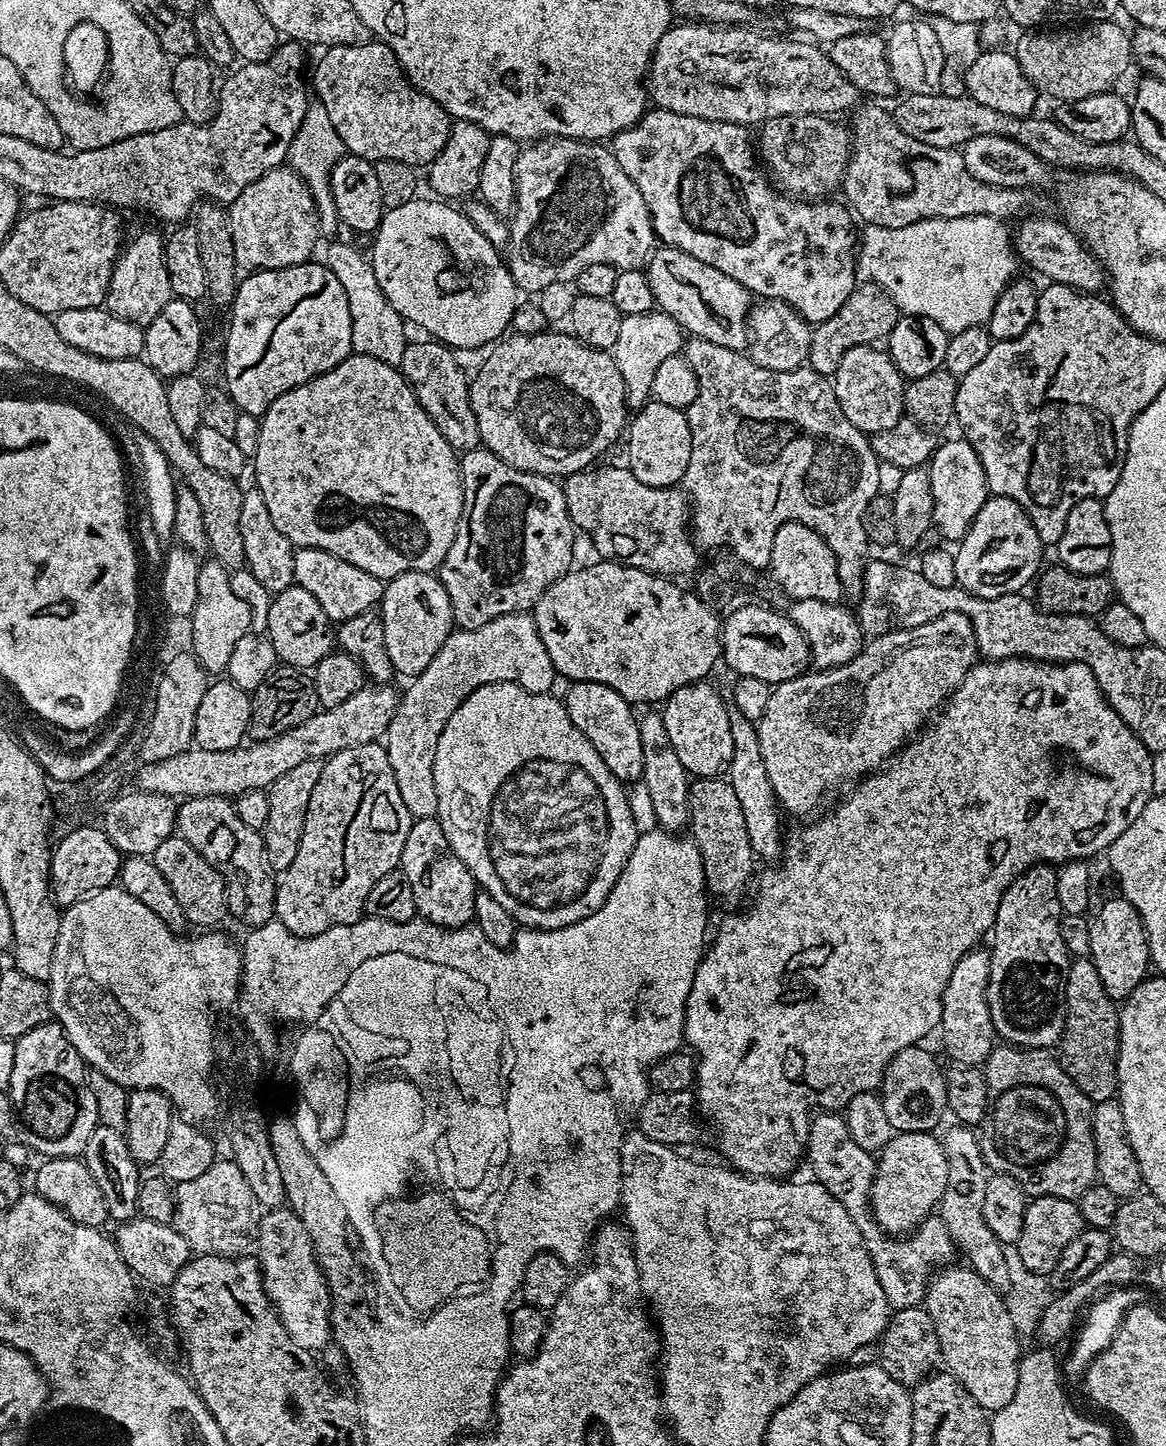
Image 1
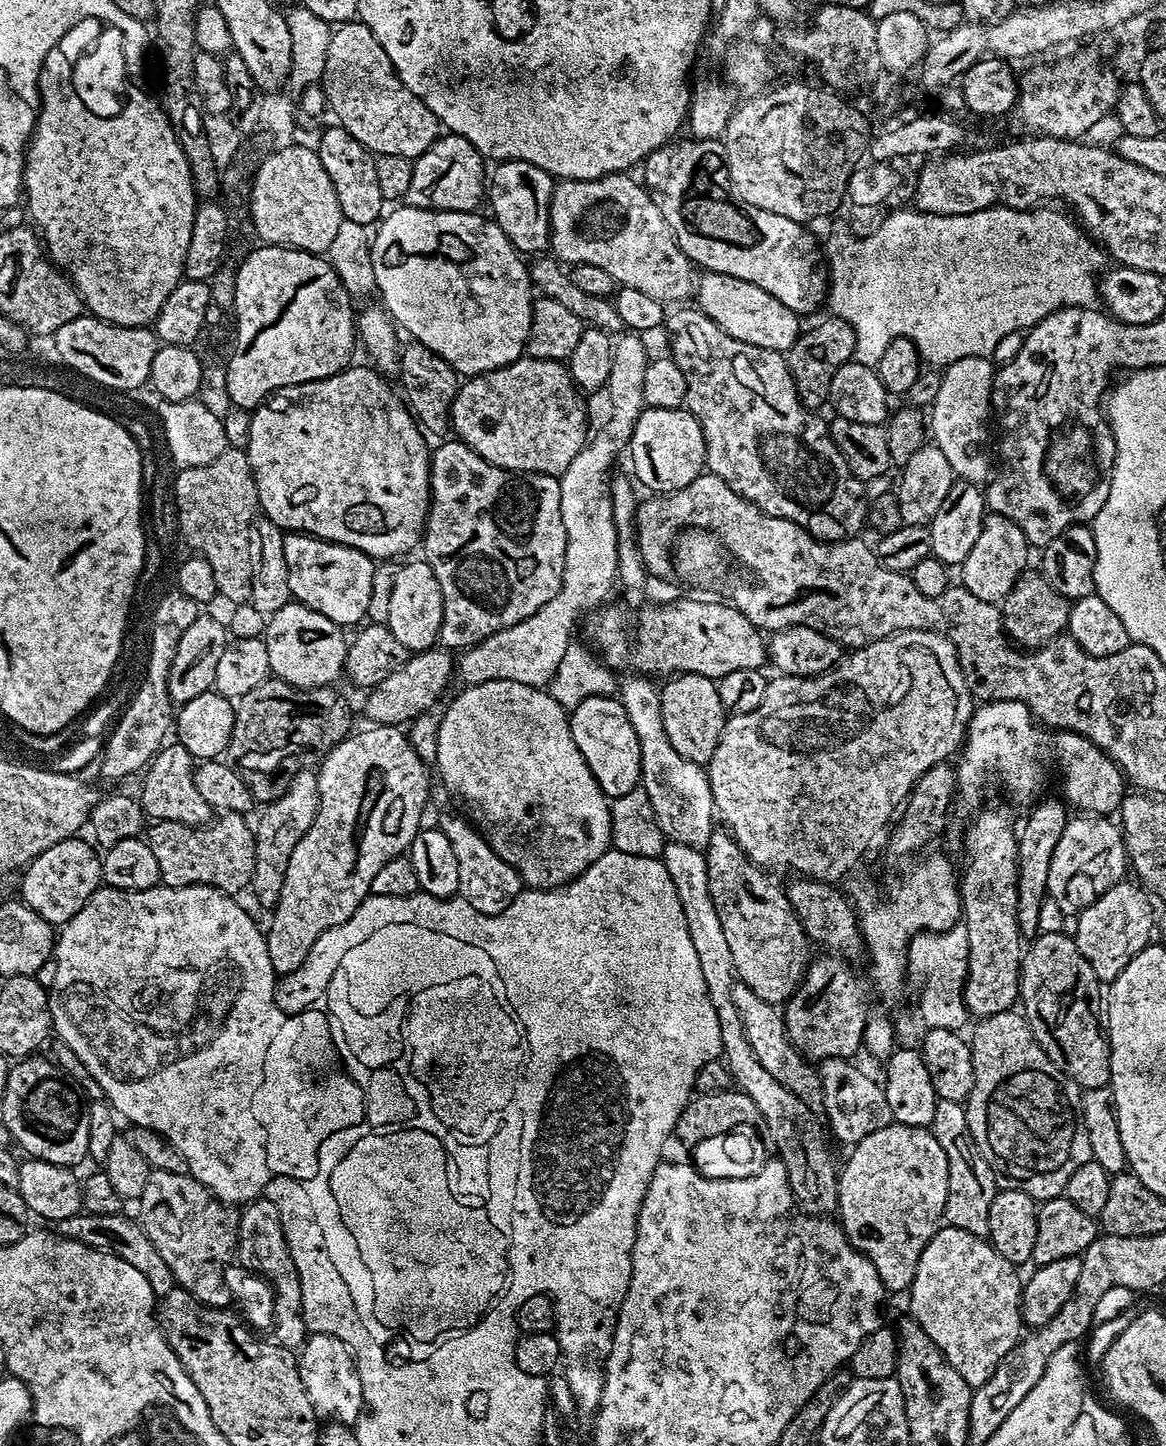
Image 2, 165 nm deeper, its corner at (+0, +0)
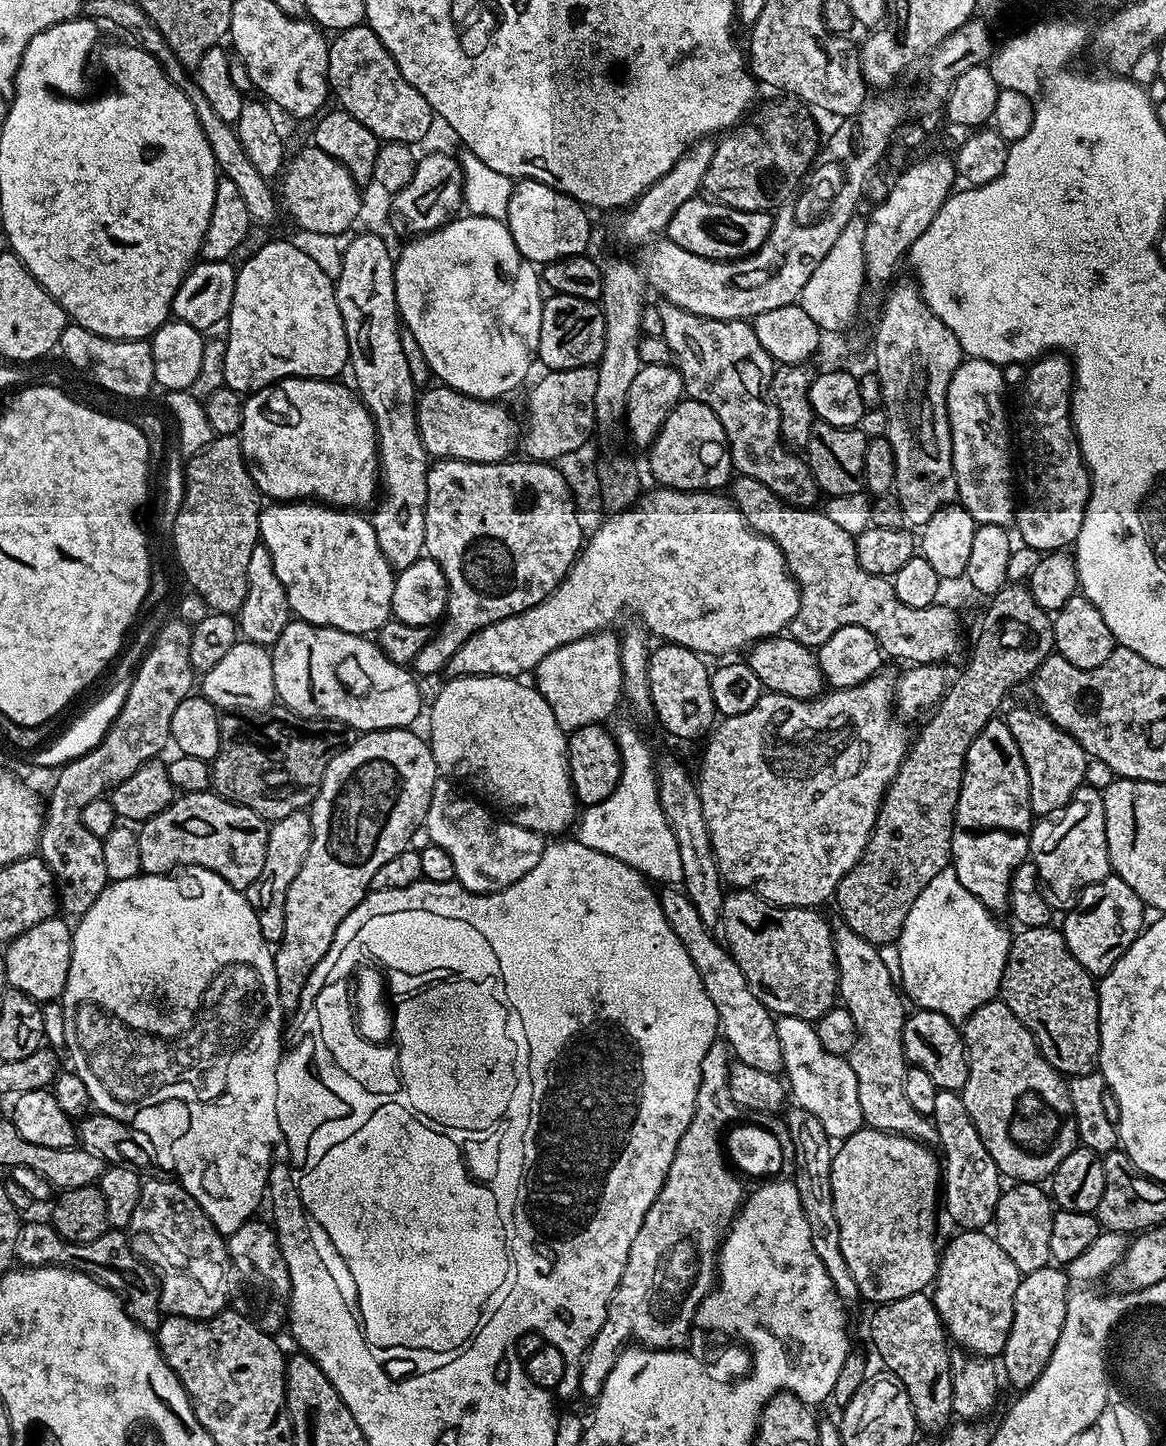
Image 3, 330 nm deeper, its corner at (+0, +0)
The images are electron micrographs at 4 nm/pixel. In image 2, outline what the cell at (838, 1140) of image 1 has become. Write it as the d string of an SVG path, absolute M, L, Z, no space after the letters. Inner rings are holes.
M736 983L732 991L734 1006L738 1008L738 1018L742 1018L746 1032L746 1042L750 1042L754 1050L754 1058L762 1062L762 1066L768 1073L782 1082L786 1090L798 1094L810 1110L820 1114L824 1111L824 1099L822 1098L822 1086L820 1085L819 1071L792 1045L792 1039L788 1037L788 1031L784 1025L784 1017L781 1009L775 1004L768 1004L754 990L750 990L744 984Z

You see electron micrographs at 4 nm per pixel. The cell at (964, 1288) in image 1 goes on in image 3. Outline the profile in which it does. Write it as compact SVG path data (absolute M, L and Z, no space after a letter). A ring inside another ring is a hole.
M960 1230L955 1234L957 1236L945 1248L943 1245L939 1253L936 1278L930 1297L944 1324L944 1331L953 1345L956 1343L956 1346L974 1356L999 1357L1003 1353L1006 1338L1010 1334L1010 1326L1014 1318L1014 1294L1018 1290L1022 1274L1018 1266L1010 1262L1006 1250L998 1246L995 1235L984 1230Z

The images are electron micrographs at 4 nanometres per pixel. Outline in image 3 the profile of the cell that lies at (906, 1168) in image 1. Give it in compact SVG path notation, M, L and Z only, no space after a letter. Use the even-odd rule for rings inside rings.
M867 1126L859 1128L854 1134L850 1134L846 1139L833 1151L832 1153L832 1169L830 1170L830 1190L834 1194L834 1218L838 1218L838 1234L842 1234L842 1254L846 1257L846 1266L850 1266L850 1274L854 1274L854 1282L858 1282L858 1290L860 1291L861 1297L866 1301L873 1300L873 1305L880 1305L884 1303L894 1302L895 1299L907 1298L910 1295L918 1295L923 1293L925 1289L929 1287L935 1281L936 1269L938 1267L938 1244L936 1248L936 1208L938 1212L938 1201L942 1196L942 1164L936 1156L931 1152L927 1143L919 1140L912 1140L908 1136L896 1136L893 1132L879 1132L876 1128L869 1128Z

